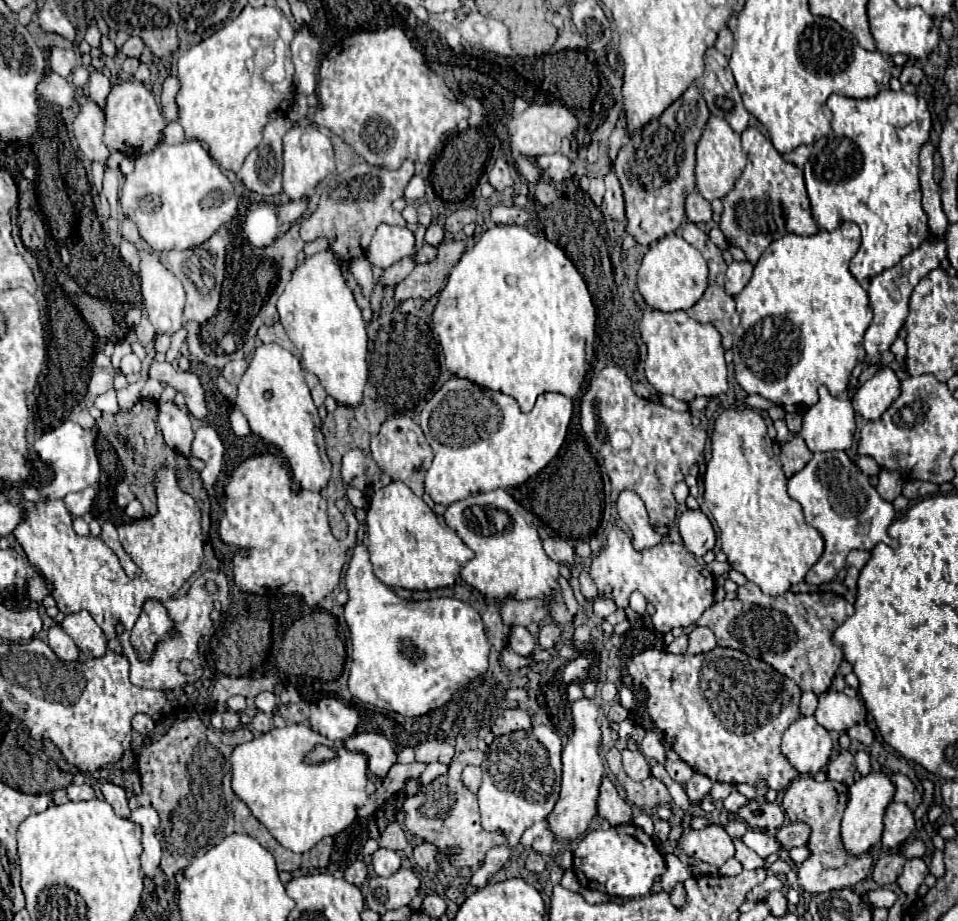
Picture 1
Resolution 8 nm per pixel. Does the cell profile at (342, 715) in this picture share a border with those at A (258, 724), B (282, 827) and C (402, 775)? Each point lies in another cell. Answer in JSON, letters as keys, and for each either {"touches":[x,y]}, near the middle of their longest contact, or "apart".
{"A":"apart","B":{"touches":[323,735]},"C":"apart"}

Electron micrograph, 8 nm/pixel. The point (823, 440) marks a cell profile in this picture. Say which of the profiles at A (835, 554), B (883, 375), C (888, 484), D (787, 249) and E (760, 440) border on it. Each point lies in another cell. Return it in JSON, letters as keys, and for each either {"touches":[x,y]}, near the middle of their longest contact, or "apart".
{"A":{"touches":[829,451]},"B":{"touches":[852,405]},"C":"apart","D":{"touches":[818,395]},"E":"apart"}

